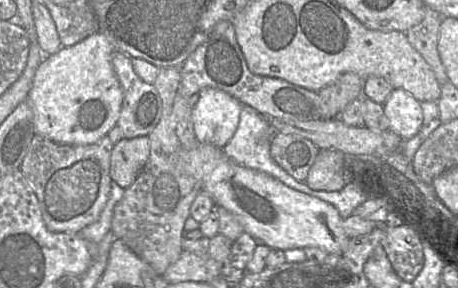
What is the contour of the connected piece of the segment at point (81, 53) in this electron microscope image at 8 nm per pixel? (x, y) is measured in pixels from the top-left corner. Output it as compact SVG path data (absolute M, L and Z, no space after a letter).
M99 31L72 46L62 46L58 52L44 56L26 99L33 112L35 134L59 144L89 145L99 141L117 125L123 91L111 63L114 51L115 47Z

